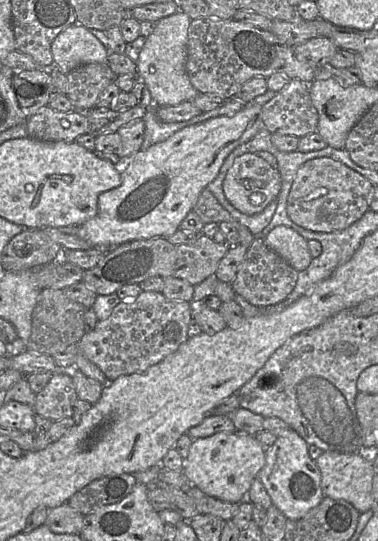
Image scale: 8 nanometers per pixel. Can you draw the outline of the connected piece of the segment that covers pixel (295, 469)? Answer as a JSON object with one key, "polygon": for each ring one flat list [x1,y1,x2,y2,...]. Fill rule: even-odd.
{"polygon":[[294,430,277,437,274,444,265,451,266,463,257,476,267,490,272,505,277,507,287,520,302,519,324,498,320,471,308,453,308,447,308,443]]}

